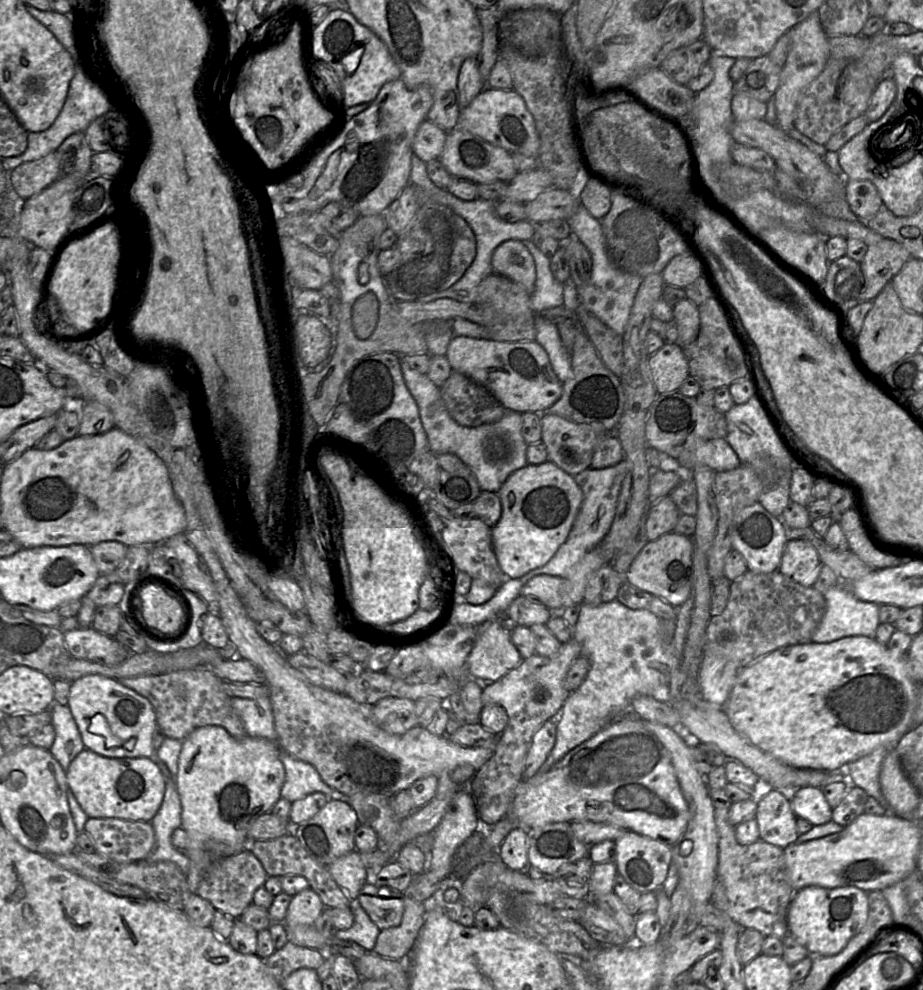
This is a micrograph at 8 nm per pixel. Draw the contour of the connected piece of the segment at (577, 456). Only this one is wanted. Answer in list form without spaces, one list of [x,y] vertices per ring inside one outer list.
[[[552,414],[542,415],[540,422],[541,442],[546,446],[549,460],[572,476],[590,468],[598,439],[611,434]]]

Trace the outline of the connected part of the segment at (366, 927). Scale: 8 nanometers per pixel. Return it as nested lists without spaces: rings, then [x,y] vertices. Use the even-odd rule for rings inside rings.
[[[352,900],[350,908],[354,915],[354,923],[349,929],[334,930],[333,936],[340,940],[353,941],[366,951],[372,951],[381,930],[357,900]]]

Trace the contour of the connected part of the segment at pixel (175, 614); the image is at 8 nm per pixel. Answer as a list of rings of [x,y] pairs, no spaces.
[[[158,581],[147,583],[140,592],[144,621],[161,632],[173,632],[185,616],[183,601]]]

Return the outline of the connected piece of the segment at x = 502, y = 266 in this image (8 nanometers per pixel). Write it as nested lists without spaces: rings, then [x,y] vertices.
[[[509,239],[496,247],[491,260],[493,272],[520,284],[530,295],[535,286],[534,259],[523,241]]]

